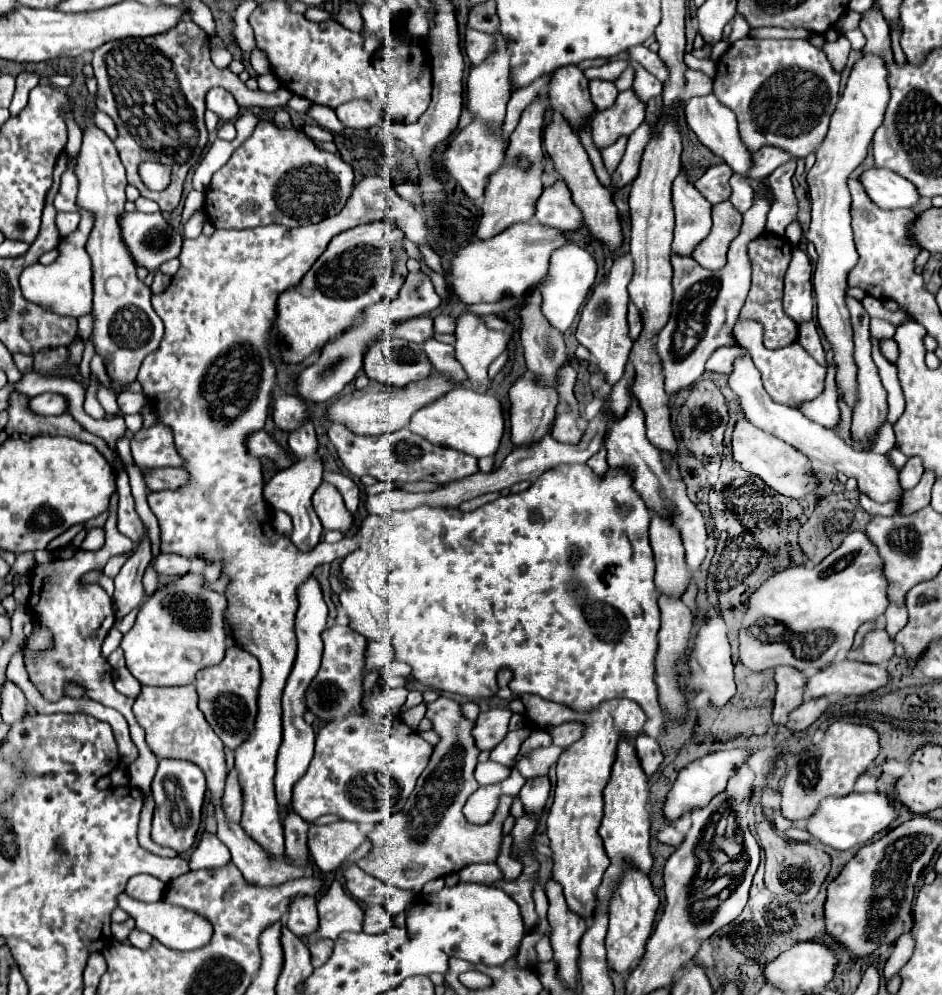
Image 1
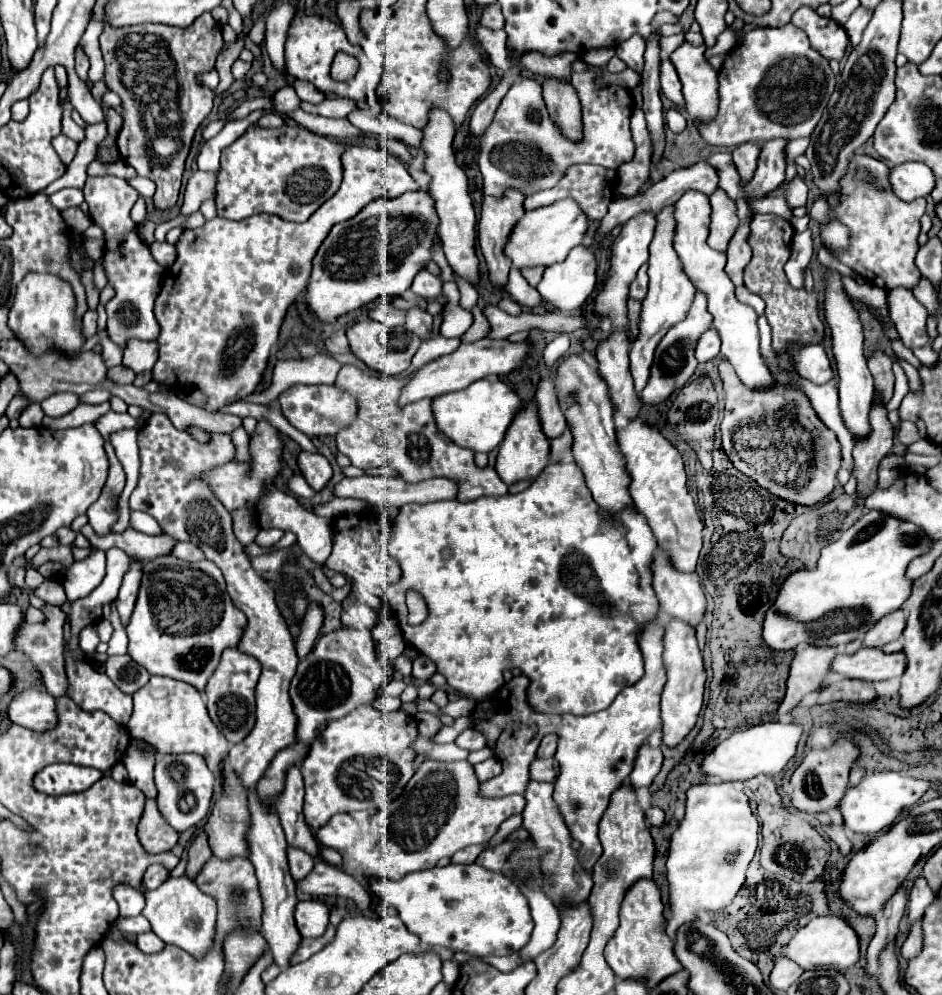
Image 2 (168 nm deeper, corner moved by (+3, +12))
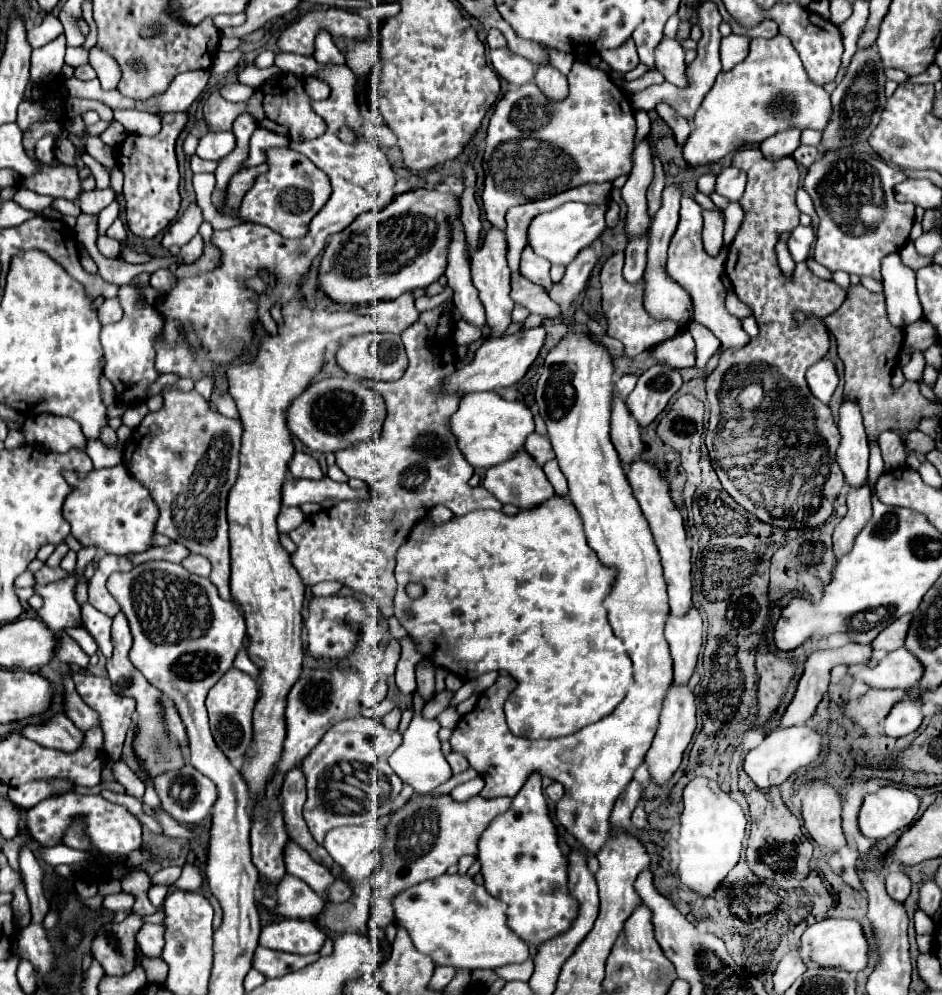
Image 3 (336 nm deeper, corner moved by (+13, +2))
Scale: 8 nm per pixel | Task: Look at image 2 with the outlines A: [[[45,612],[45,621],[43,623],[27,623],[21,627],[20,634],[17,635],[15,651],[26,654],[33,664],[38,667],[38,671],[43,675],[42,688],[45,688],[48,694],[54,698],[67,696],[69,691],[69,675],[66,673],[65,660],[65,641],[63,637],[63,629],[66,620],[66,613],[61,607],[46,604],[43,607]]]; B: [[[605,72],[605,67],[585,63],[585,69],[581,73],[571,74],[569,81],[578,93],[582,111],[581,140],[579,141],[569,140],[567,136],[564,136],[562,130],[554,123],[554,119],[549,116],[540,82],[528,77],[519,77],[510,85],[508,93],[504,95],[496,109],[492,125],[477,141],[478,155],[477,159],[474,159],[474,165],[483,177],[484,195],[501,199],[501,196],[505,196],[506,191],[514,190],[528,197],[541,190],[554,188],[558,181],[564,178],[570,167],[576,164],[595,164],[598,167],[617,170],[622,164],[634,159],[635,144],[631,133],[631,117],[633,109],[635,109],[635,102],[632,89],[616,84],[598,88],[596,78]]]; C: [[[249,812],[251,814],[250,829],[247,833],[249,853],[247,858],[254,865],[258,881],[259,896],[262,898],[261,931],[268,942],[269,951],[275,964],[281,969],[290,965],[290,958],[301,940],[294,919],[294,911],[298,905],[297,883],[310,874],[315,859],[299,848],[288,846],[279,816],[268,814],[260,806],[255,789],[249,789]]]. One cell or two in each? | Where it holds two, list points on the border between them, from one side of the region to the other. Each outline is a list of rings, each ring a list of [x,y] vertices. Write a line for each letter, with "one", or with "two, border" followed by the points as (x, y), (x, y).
A: one
B: one
C: two, border (289, 846), (286, 849), (288, 870), (291, 878), (296, 883)

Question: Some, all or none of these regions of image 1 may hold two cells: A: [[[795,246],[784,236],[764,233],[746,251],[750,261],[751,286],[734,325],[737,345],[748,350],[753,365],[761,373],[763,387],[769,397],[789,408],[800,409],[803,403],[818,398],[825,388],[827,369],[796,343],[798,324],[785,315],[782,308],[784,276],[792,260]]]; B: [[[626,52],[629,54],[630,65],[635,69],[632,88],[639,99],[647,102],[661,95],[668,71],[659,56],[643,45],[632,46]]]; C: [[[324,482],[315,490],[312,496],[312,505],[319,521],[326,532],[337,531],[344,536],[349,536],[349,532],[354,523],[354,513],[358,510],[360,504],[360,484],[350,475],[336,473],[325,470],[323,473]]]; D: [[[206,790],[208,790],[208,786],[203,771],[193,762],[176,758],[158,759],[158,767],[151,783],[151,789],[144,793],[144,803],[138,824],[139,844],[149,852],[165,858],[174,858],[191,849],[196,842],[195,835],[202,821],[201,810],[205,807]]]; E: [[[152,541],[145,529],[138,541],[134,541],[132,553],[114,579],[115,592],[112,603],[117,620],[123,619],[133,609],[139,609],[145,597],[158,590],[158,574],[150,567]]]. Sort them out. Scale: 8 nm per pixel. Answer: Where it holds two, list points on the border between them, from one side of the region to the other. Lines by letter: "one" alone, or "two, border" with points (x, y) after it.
A: two, border (739, 319), (753, 319), (758, 322), (762, 326), (762, 343), (770, 349), (795, 343)
B: two, border (630, 63), (636, 62), (662, 83)
C: two, border (324, 481), (329, 482), (338, 491), (344, 505), (353, 513)
D: two, border (151, 790), (154, 808), (149, 837), (161, 846), (172, 848), (178, 854)
E: two, border (149, 567), (143, 572), (141, 579), (146, 596)

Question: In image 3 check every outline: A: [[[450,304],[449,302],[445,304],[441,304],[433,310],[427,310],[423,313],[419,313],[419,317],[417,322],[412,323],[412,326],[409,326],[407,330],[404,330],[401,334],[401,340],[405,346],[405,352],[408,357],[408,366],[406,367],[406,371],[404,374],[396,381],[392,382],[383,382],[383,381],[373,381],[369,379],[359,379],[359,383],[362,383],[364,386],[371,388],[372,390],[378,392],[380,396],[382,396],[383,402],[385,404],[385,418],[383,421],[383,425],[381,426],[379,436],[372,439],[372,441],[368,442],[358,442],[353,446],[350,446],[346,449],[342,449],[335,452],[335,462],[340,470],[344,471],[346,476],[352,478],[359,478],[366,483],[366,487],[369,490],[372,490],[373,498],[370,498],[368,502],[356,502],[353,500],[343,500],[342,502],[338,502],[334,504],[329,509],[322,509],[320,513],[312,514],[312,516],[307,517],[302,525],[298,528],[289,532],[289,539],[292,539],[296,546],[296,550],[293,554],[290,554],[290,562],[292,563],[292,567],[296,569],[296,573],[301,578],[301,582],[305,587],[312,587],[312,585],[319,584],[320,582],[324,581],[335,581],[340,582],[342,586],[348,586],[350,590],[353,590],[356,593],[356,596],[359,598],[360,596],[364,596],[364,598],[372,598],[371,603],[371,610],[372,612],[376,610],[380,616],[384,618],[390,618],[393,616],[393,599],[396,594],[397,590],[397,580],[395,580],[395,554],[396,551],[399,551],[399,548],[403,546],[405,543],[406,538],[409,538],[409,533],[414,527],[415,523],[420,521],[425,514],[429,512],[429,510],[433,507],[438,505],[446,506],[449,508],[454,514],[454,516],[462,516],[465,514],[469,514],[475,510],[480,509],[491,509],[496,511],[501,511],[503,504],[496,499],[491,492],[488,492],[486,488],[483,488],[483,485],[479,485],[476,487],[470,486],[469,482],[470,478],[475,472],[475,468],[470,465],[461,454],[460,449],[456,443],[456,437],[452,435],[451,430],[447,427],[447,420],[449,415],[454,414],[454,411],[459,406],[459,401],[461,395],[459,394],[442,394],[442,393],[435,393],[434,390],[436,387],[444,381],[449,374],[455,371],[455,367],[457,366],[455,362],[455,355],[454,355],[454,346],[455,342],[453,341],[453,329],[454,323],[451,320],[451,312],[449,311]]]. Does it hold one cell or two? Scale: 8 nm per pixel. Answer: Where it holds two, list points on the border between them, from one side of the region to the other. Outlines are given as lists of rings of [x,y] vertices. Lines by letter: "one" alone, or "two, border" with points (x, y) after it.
A: one

